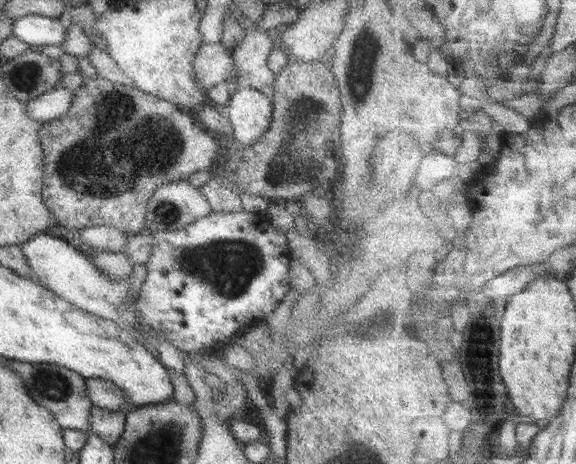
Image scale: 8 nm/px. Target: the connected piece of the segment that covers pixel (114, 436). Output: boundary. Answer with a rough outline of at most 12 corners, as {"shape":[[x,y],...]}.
{"shape":[[92,407],[89,431],[113,446],[125,412]]}

